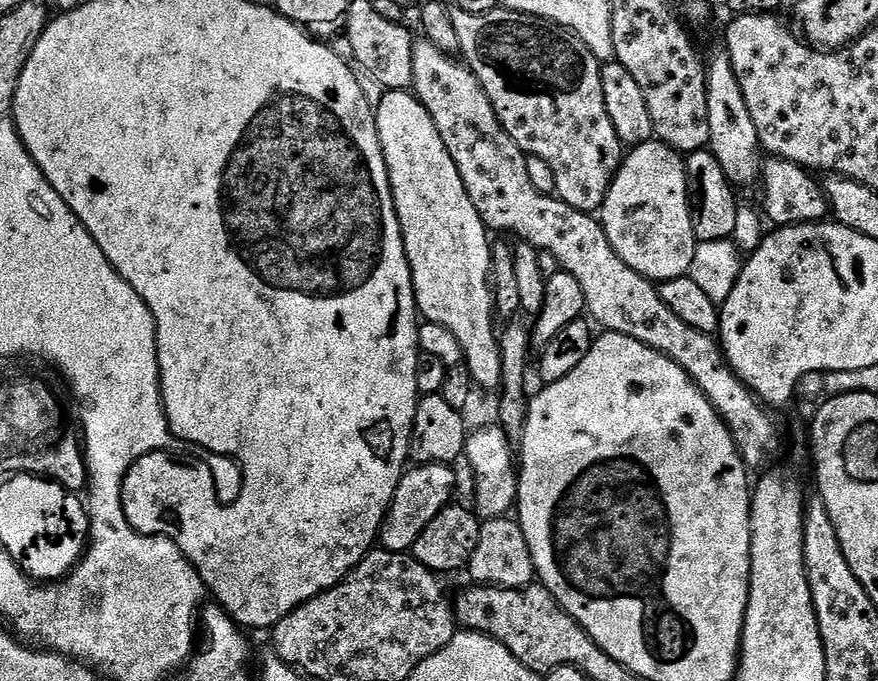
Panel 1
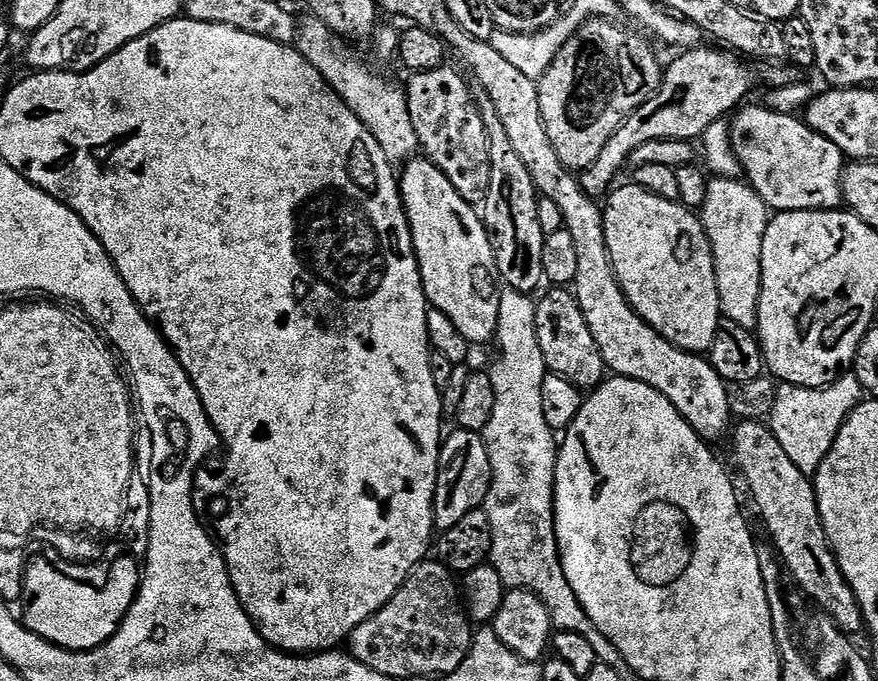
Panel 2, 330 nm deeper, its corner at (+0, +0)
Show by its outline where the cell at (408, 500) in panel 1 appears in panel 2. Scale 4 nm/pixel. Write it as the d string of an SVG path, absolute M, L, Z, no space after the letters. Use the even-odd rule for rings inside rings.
M455 431L449 436L447 433L440 446L438 482L434 494L434 518L437 533L450 530L450 526L454 526L454 522L458 522L465 514L470 514L470 510L481 507L492 481L490 454L486 454L483 435L478 432Z

